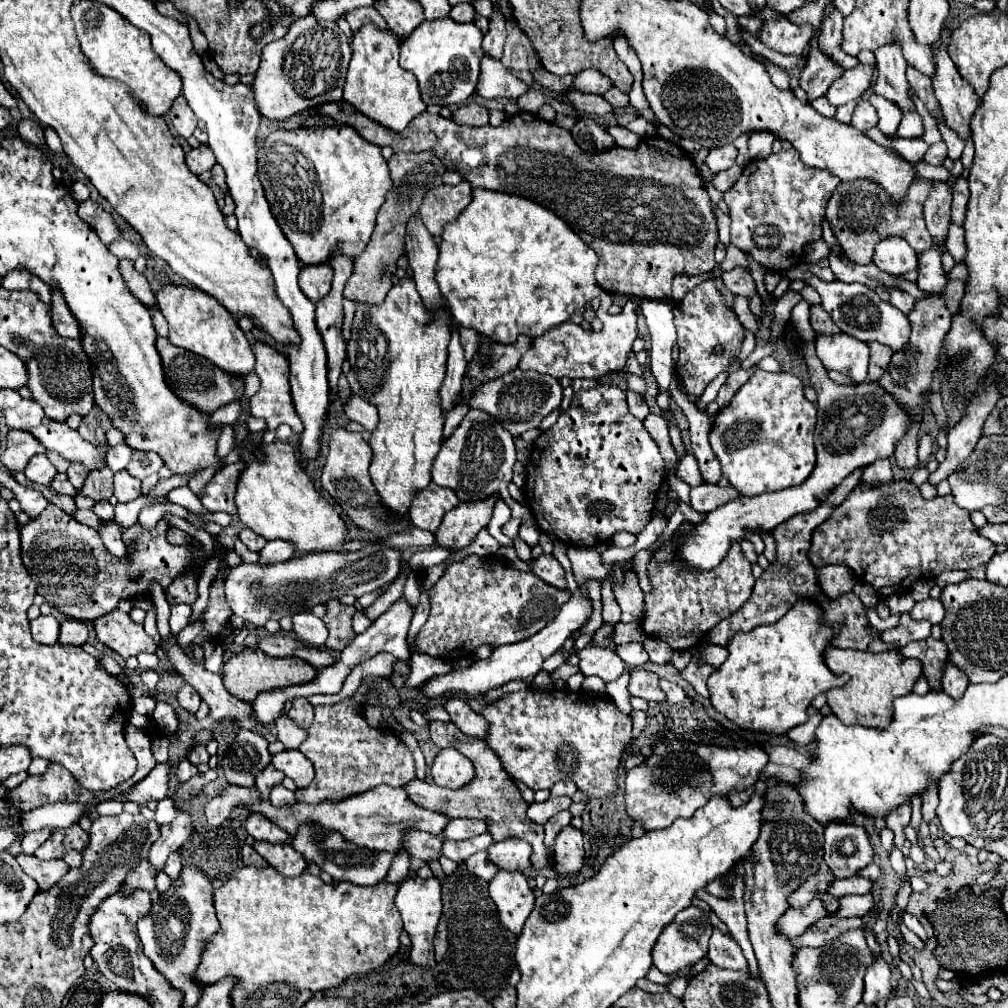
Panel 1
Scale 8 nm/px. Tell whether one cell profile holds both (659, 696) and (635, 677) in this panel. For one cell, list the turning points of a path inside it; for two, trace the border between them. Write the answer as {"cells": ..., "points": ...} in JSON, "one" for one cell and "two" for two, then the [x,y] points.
{"cells":"one","points":[[644,684]]}

